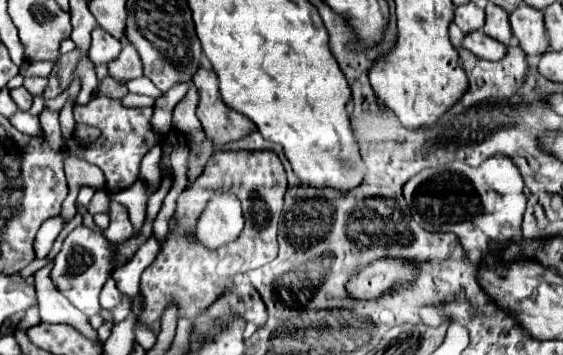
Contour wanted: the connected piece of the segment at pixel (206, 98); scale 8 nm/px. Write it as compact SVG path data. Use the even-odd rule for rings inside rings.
M200 67L198 73L194 75L194 85L200 91L200 103L196 115L204 127L206 137L212 139L214 145L226 145L238 141L256 129L256 125L246 115L228 109L224 105L214 71Z

